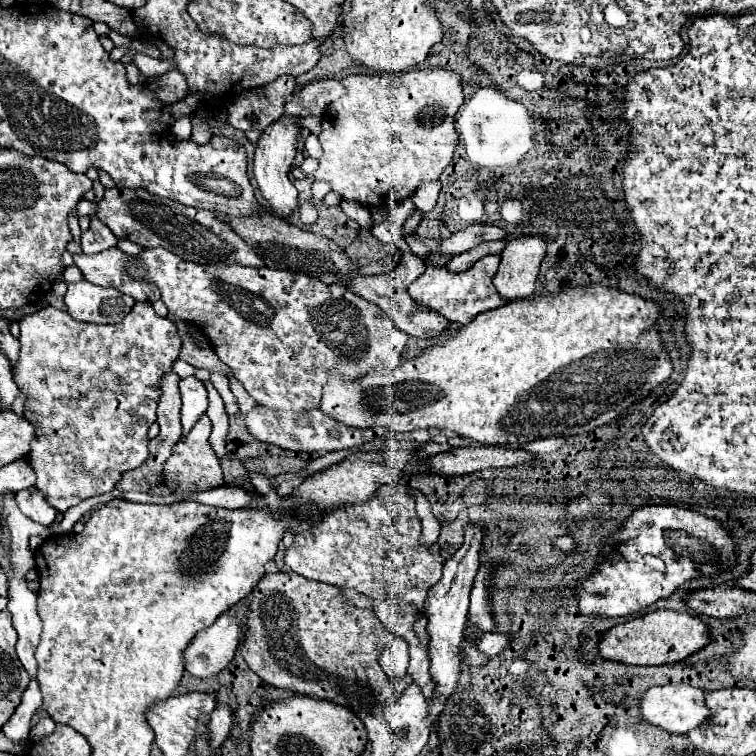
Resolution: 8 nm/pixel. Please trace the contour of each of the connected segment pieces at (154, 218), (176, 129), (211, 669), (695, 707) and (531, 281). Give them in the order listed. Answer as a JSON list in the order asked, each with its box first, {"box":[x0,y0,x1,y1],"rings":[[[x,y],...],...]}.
[{"box":[96,189,264,267],"rings":[[[106,189],[104,199],[100,201],[100,209],[96,211],[96,217],[110,227],[110,231],[120,237],[136,237],[130,239],[142,247],[164,247],[182,259],[190,263],[200,265],[242,265],[242,267],[264,267],[262,259],[256,255],[256,251],[244,243],[242,237],[236,235],[236,231],[220,219],[216,213],[192,209],[182,203],[176,203],[172,199],[156,197],[144,189]]]},{"box":[172,115,192,139],"rings":[[[184,115],[176,119],[176,123],[172,125],[172,135],[176,139],[190,139],[190,133],[192,133],[192,117]]]},{"box":[184,613,242,679],"rings":[[[226,613],[216,619],[214,625],[200,631],[184,651],[184,669],[198,679],[218,675],[234,657],[242,629],[238,619],[230,619]]]},{"box":[640,683,712,735],"rings":[[[688,683],[652,687],[652,689],[648,689],[648,693],[644,693],[644,697],[640,701],[640,711],[642,711],[642,717],[648,723],[658,725],[658,727],[662,727],[662,729],[666,729],[670,733],[684,735],[684,733],[690,733],[692,729],[700,727],[702,723],[706,723],[710,719],[712,711],[706,707],[704,695],[706,695],[704,689],[692,687]]]},{"box":[494,235,546,301],"rings":[[[540,235],[512,239],[502,251],[500,269],[494,277],[498,293],[508,301],[532,295],[544,255],[546,241]]]}]

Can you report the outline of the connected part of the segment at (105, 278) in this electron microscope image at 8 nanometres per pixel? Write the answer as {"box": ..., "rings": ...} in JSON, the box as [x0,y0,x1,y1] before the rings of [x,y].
{"box":[74,247,160,303],"rings":[[[116,247],[96,255],[74,255],[74,263],[84,273],[84,279],[92,281],[94,285],[114,287],[124,295],[130,295],[134,301],[154,303],[160,299],[160,291],[154,283],[138,281],[128,275],[126,269],[128,263],[132,263],[132,257],[128,257]]]}

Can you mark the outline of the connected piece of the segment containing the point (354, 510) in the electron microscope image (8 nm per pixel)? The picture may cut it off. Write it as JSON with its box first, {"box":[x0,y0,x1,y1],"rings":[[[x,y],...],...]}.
{"box":[284,483,446,699],"rings":[[[400,483],[384,485],[368,503],[344,505],[332,513],[302,507],[302,513],[320,519],[320,525],[294,535],[294,543],[284,557],[286,565],[308,579],[354,589],[356,593],[370,597],[374,615],[392,633],[408,641],[408,675],[420,687],[424,699],[432,699],[436,681],[430,675],[428,645],[420,643],[414,623],[424,617],[426,593],[440,581],[446,559],[440,553],[432,553],[430,545],[420,543],[420,519],[414,509],[414,489]]]}

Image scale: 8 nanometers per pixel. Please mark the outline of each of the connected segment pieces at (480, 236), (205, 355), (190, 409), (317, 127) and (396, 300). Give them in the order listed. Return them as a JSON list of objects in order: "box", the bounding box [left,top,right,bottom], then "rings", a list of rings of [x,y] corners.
[{"box":[442,223,508,255],"rings":[[[474,223],[454,235],[450,235],[448,239],[442,239],[442,253],[446,255],[460,255],[484,241],[496,241],[496,239],[506,239],[508,231],[500,229],[496,225],[484,225],[484,223]]]},{"box":[176,323,232,377],"rings":[[[176,323],[176,327],[178,327],[178,331],[180,331],[180,335],[182,335],[182,341],[184,341],[182,351],[180,351],[180,359],[188,361],[188,363],[194,365],[194,367],[208,369],[210,373],[220,371],[220,373],[224,373],[226,377],[232,375],[230,367],[224,365],[224,363],[216,357],[214,351],[210,351],[210,349],[200,349],[200,347],[196,347],[196,345],[192,343],[192,339],[190,339],[188,333],[186,333],[186,323]]]},{"box":[180,377,208,435],"rings":[[[186,377],[180,381],[180,393],[182,393],[182,435],[188,435],[192,425],[200,419],[202,413],[208,409],[208,393],[202,381],[196,377]]]},{"box":[299,116,322,136],"rings":[[[309,116],[306,118],[300,118],[299,123],[302,127],[309,129],[309,131],[317,136],[319,136],[322,132],[321,124],[322,117],[321,116]]]},{"box":[348,245,450,339],"rings":[[[402,245],[398,247],[402,251],[402,259],[398,263],[398,267],[386,275],[374,275],[374,277],[368,277],[368,275],[356,275],[352,277],[352,283],[348,285],[348,289],[352,289],[356,295],[368,299],[370,303],[376,303],[382,311],[386,311],[390,315],[390,319],[396,323],[396,327],[412,337],[420,337],[420,339],[432,339],[432,337],[438,337],[442,333],[448,333],[450,329],[450,321],[444,319],[440,313],[420,305],[420,303],[414,303],[414,299],[408,295],[408,285],[412,281],[416,281],[424,271],[426,271],[426,265],[420,257],[416,257],[408,245]]]}]

